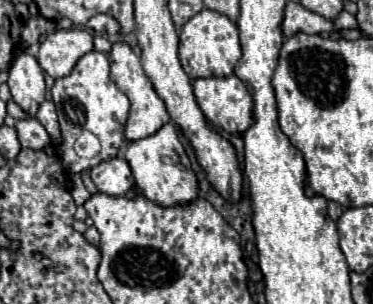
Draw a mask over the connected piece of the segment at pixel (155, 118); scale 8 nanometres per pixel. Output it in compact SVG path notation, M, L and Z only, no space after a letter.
M114 43L108 59L110 59L110 77L112 77L112 81L130 99L130 115L128 115L128 121L126 121L126 127L124 127L126 141L138 141L142 137L154 135L162 125L166 125L170 121L170 115L166 111L164 101L158 97L150 77L144 73L140 59L132 53L132 49L126 43Z

